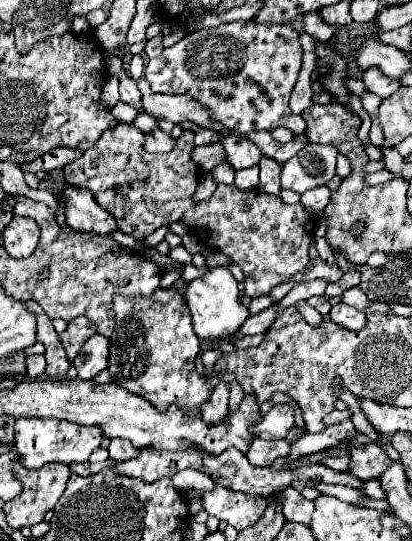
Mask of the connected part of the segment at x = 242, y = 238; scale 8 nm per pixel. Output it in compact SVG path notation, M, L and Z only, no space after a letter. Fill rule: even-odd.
M120 124L112 130L106 130L100 136L100 140L90 150L84 152L84 156L80 160L66 164L64 176L66 176L66 182L72 186L90 188L96 202L100 206L104 206L104 210L108 210L110 214L116 214L118 228L138 240L144 240L154 230L158 230L160 226L166 226L170 222L184 222L190 230L194 230L194 234L198 234L202 240L206 240L208 246L218 248L222 244L222 252L226 256L230 256L242 268L242 272L246 276L246 280L244 280L246 296L248 298L264 296L280 282L286 282L296 272L304 270L304 266L308 264L308 248L314 242L314 226L316 226L314 214L300 202L288 206L282 202L280 196L264 194L260 190L244 192L236 186L232 188L226 184L218 186L216 194L212 194L208 200L194 202L192 194L198 186L198 166L190 160L190 152L194 146L192 140L194 140L194 132L184 130L184 134L178 138L172 152L149 153L142 148L144 134L132 124Z

